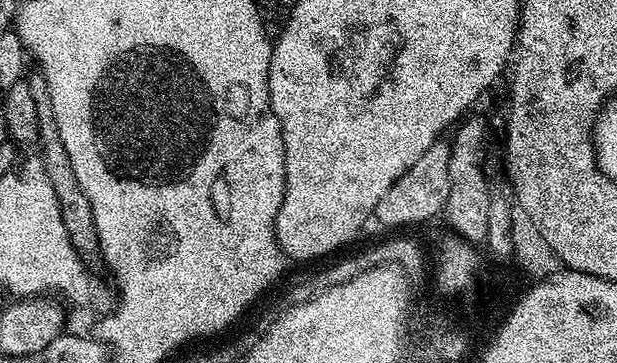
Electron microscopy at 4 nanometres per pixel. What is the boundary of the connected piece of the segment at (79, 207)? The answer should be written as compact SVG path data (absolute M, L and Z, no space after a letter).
M40 70L31 71L26 78L32 97L36 105L36 118L38 118L38 154L44 162L44 172L48 175L48 180L52 183L52 188L56 193L56 198L60 206L60 214L64 221L64 228L68 231L69 240L79 253L83 256L94 255L98 249L98 235L96 234L95 219L92 215L92 206L89 205L88 198L84 195L84 190L80 189L80 182L73 173L72 162L69 161L68 150L64 147L64 142L60 139L60 130L57 129L56 114L53 113L52 98L48 93L48 82Z

